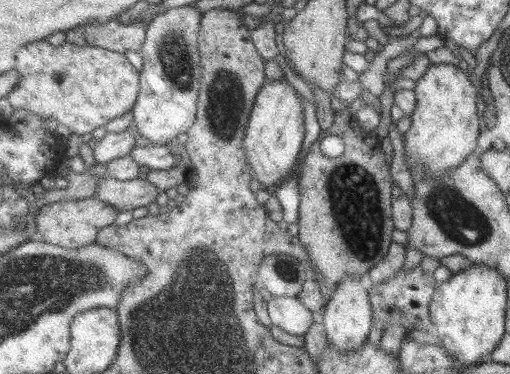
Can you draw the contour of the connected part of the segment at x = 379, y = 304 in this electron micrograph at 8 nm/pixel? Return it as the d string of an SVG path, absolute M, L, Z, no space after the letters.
M417 265L415 268L401 268L399 272L392 274L391 278L378 284L372 284L368 280L364 280L364 284L372 307L372 322L375 321L382 330L388 322L388 310L398 308L412 328L431 332L433 325L430 322L428 307L436 286L432 273L425 272Z

